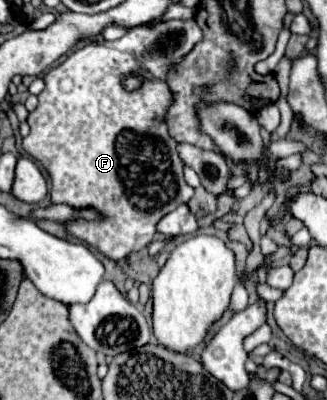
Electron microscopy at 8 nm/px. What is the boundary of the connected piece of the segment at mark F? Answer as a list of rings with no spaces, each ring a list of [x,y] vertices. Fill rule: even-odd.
[[[171,19],[171,21],[165,21],[165,23],[159,23],[155,27],[137,27],[133,31],[129,31],[127,35],[123,35],[121,39],[115,39],[115,41],[89,41],[85,45],[81,45],[77,51],[73,51],[61,65],[53,67],[47,75],[45,75],[45,91],[39,95],[39,105],[33,113],[29,113],[27,117],[27,123],[31,127],[31,133],[23,139],[23,149],[37,161],[41,161],[41,165],[47,169],[49,173],[49,179],[51,179],[51,201],[53,203],[67,203],[67,205],[73,205],[73,207],[97,207],[105,219],[101,221],[75,221],[71,225],[67,225],[67,229],[71,229],[69,233],[93,247],[97,247],[101,253],[105,253],[109,259],[123,259],[125,255],[133,253],[133,251],[141,251],[143,247],[147,247],[151,241],[153,241],[153,235],[155,235],[155,225],[157,221],[165,215],[165,213],[171,213],[175,207],[179,207],[181,203],[187,203],[191,197],[193,197],[193,187],[189,187],[183,179],[183,161],[177,153],[177,141],[169,135],[169,129],[167,129],[167,123],[165,123],[165,115],[167,115],[167,109],[171,107],[173,103],[173,91],[169,89],[169,83],[167,83],[167,75],[169,71],[173,71],[175,65],[179,65],[179,61],[183,61],[183,57],[203,39],[203,31],[199,29],[199,25],[193,21],[193,19]],[[127,75],[145,75],[143,77],[143,83],[139,89],[133,89],[133,91],[127,91],[125,85],[123,85],[123,79]]]

